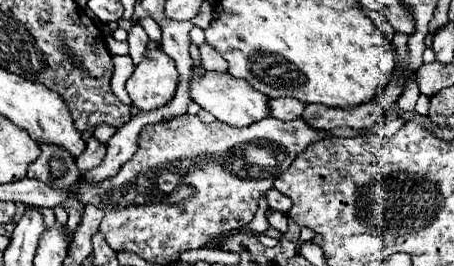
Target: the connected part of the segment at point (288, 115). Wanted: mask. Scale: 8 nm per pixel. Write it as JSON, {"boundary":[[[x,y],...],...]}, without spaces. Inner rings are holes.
{"boundary":[[[279,97],[279,99],[269,99],[269,109],[271,109],[271,117],[275,119],[299,119],[305,105],[301,101],[295,101],[291,97]]]}

